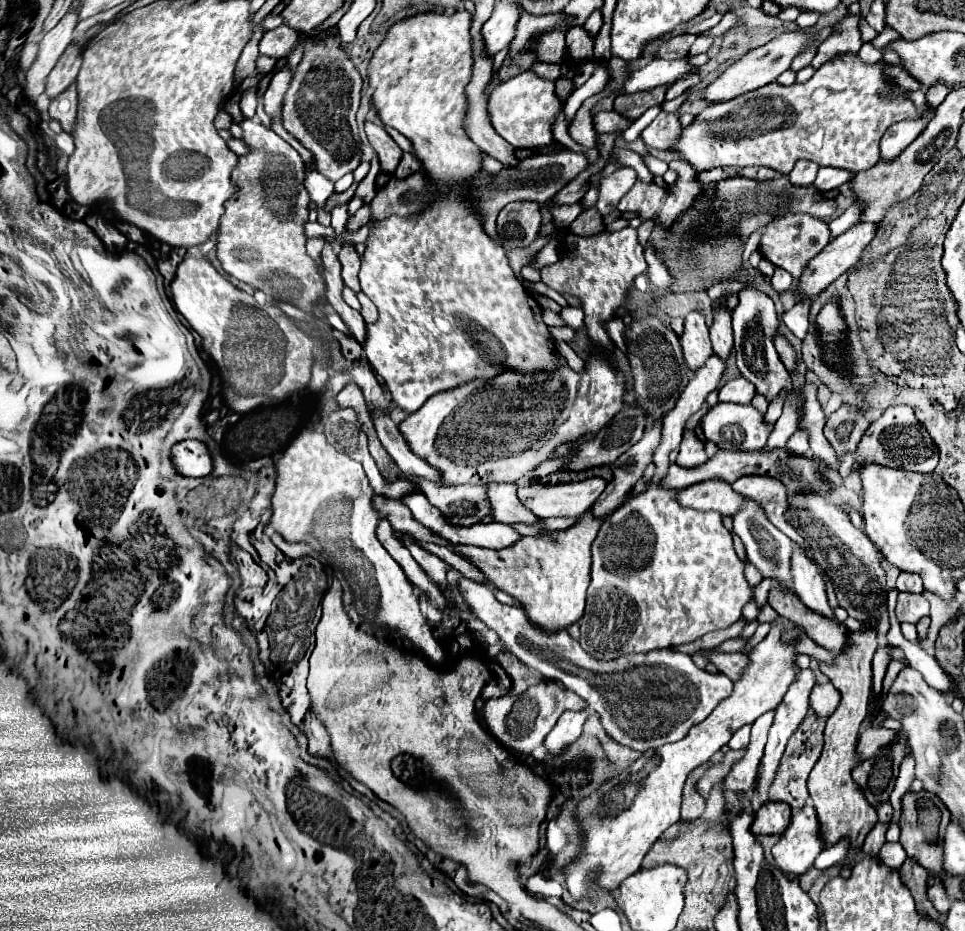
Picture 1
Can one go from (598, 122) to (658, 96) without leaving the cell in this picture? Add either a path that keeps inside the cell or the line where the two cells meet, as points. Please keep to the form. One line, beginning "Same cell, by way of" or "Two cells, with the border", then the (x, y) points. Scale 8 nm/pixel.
Two cells, with the border (613, 110), (614, 112), (618, 112), (619, 114), (621, 114), (621, 116), (627, 118), (627, 120), (632, 121)

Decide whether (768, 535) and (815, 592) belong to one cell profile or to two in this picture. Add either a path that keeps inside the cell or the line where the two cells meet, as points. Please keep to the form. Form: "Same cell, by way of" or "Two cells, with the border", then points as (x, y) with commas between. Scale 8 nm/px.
Two cells, with the border (791, 589), (793, 585), (792, 555), (794, 549), (797, 547)

